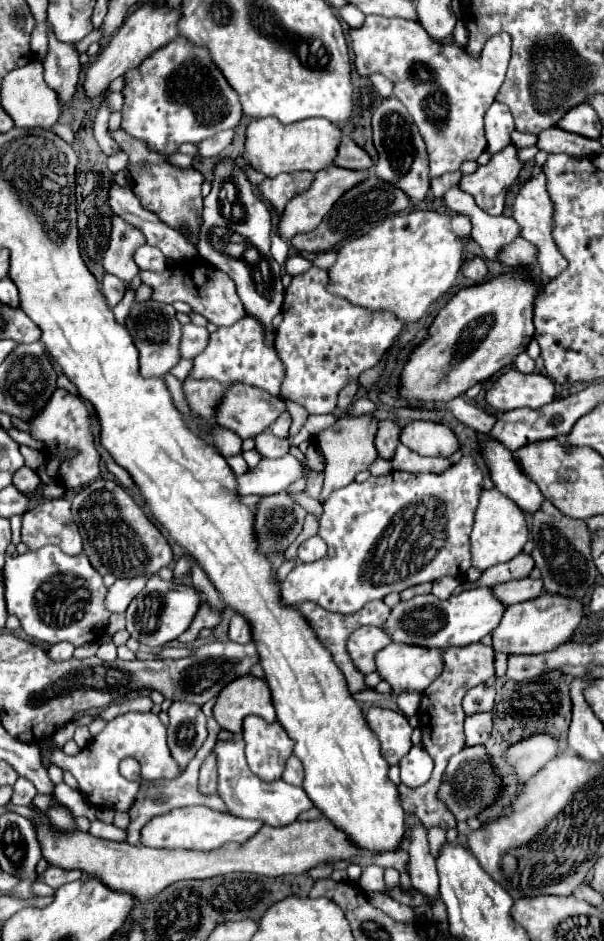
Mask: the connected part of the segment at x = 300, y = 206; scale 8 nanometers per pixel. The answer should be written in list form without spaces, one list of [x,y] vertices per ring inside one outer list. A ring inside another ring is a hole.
[[[327,166],[319,172],[315,172],[315,182],[311,184],[311,188],[301,194],[301,196],[295,196],[287,206],[285,206],[285,212],[281,214],[279,218],[279,236],[291,240],[295,234],[299,232],[309,232],[313,230],[321,220],[323,216],[331,210],[331,206],[349,190],[349,188],[355,188],[357,184],[361,184],[363,180],[367,180],[371,176],[371,172],[367,170],[345,170],[345,168],[339,168],[339,166]]]

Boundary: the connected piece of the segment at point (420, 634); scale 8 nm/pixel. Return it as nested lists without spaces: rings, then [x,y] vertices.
[[[493,588],[465,590],[447,600],[439,600],[433,594],[427,594],[399,602],[391,610],[391,616],[383,630],[393,638],[393,642],[445,650],[449,646],[467,646],[479,642],[483,636],[491,634],[499,626],[503,614],[505,604],[493,594]]]

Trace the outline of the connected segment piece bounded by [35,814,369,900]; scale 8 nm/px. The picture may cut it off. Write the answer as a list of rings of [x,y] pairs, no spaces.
[[[45,814],[35,820],[43,858],[63,870],[85,870],[89,876],[101,878],[109,888],[119,892],[131,892],[135,900],[147,900],[173,884],[175,880],[185,878],[213,878],[229,872],[253,872],[267,878],[279,876],[297,876],[307,874],[311,868],[327,866],[337,860],[347,860],[357,854],[369,854],[369,850],[357,846],[345,832],[335,828],[331,820],[297,820],[291,826],[263,826],[251,840],[243,844],[227,844],[215,852],[201,850],[165,850],[149,846],[131,846],[129,842],[111,842],[103,838],[93,838],[87,832],[57,834],[47,824]]]

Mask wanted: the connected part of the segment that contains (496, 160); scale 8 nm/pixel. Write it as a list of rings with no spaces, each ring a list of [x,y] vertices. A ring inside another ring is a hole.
[[[509,144],[507,148],[491,156],[489,164],[479,166],[469,176],[463,176],[459,188],[471,194],[483,212],[491,216],[501,216],[507,188],[517,180],[521,170],[523,162],[517,156],[517,148]]]

